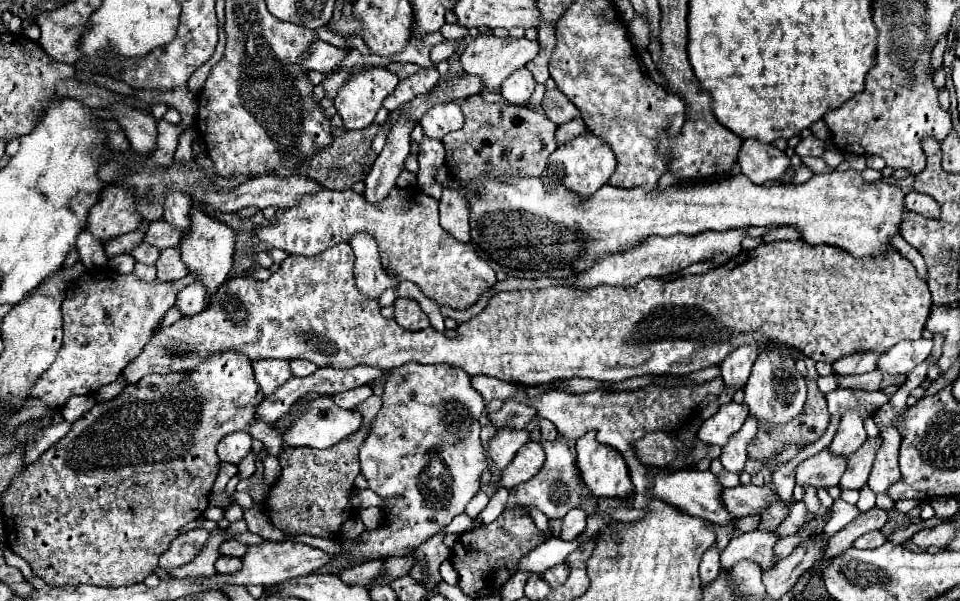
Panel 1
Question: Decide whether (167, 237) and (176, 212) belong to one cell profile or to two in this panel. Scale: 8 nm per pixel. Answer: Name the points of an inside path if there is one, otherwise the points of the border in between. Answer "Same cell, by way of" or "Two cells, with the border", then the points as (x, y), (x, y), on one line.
Two cells, with the border (163, 220), (165, 220), (169, 225), (172, 225), (172, 228), (178, 229), (181, 232), (181, 241)

